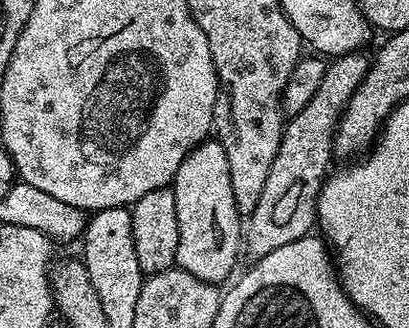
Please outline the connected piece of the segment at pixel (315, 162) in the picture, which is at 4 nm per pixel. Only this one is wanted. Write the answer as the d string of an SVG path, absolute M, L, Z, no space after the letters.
M364 51L349 52L330 59L325 66L323 82L319 82L319 90L315 90L311 102L307 102L299 114L288 117L282 127L279 154L275 154L275 162L271 162L263 194L259 194L259 202L255 202L255 210L247 217L243 228L243 248L253 258L271 254L271 250L279 250L279 246L287 246L287 242L295 242L314 231L317 196L327 179L325 167L331 161L333 134L341 122L345 104L353 97L353 92L359 90L370 68L370 57L365 55Z

